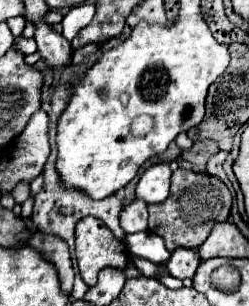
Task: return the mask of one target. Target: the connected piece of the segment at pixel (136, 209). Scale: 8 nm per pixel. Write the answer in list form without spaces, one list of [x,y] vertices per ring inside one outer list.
[[[134,199],[120,213],[120,225],[126,233],[146,231],[148,229],[146,223],[148,223],[148,209],[146,209],[146,203],[140,199]]]

